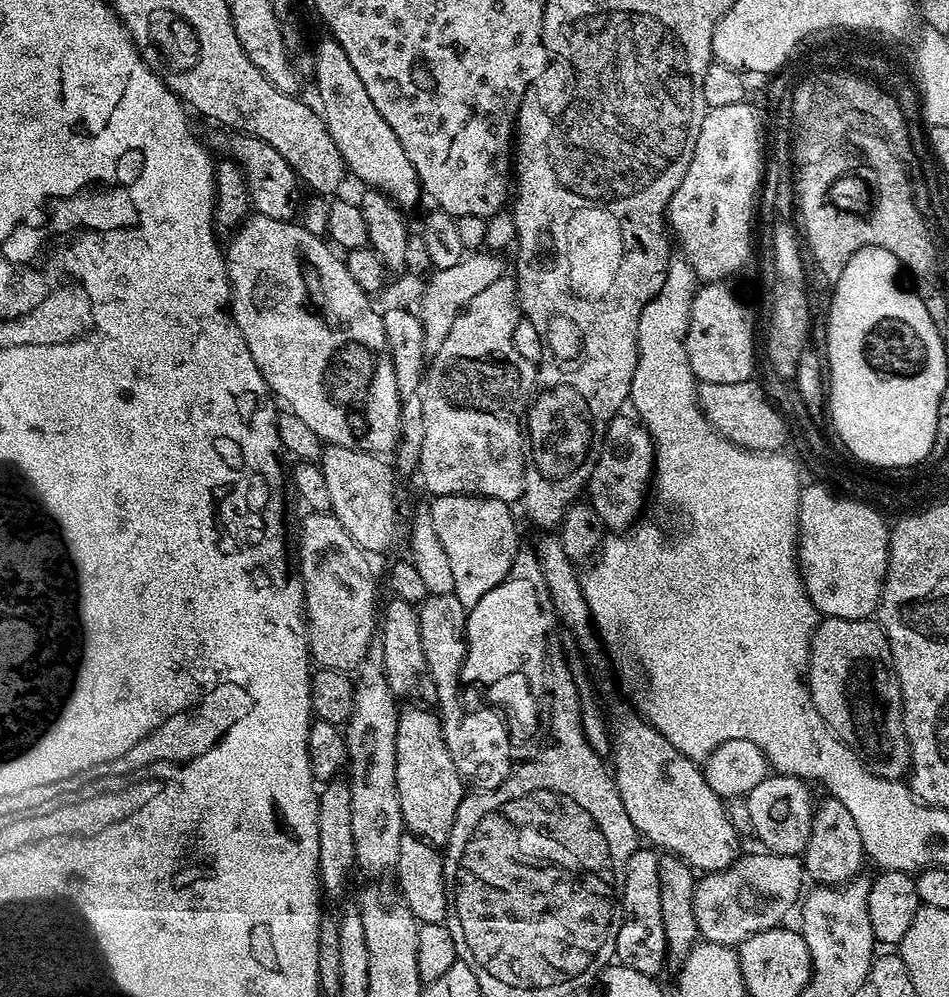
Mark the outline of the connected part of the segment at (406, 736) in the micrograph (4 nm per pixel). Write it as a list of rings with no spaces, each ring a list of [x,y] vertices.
[[[408,708],[400,712],[398,732],[394,742],[396,765],[394,774],[398,782],[398,806],[402,806],[402,818],[405,829],[413,836],[428,841],[433,846],[444,846],[448,843],[448,835],[454,826],[454,814],[458,814],[458,806],[466,795],[466,781],[454,766],[454,758],[448,749],[449,741],[444,740],[444,728],[440,720],[432,712],[424,708]]]

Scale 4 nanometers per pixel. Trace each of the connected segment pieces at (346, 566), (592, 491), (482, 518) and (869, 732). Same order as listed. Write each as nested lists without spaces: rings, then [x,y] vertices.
[[[309,511],[306,516],[300,524],[298,579],[304,586],[308,651],[320,668],[347,673],[362,662],[378,632],[376,580],[364,549],[346,534],[346,526],[331,511]]]
[[[621,414],[610,422],[600,457],[590,474],[586,489],[587,503],[591,504],[608,530],[628,530],[637,523],[636,515],[644,504],[644,491],[647,488],[649,491],[654,480],[657,456],[652,435],[643,424],[629,416]]]
[[[437,496],[431,501],[430,511],[434,530],[438,530],[438,538],[450,561],[450,570],[454,574],[454,590],[452,595],[462,602],[462,606],[471,609],[478,605],[490,590],[508,578],[511,564],[521,547],[520,536],[516,533],[516,520],[512,517],[513,509],[506,502],[486,498],[485,496]]]
[[[825,616],[817,623],[812,635],[812,641],[810,642],[810,654],[808,655],[808,689],[810,690],[810,698],[818,710],[818,714],[832,727],[832,733],[844,745],[857,752],[860,759],[872,769],[872,773],[875,776],[881,776],[887,780],[903,781],[909,775],[912,767],[912,755],[910,754],[908,739],[904,733],[904,699],[900,693],[900,683],[898,682],[896,667],[892,665],[892,652],[888,649],[888,639],[886,638],[884,629],[880,627],[875,619],[851,620],[850,618]]]

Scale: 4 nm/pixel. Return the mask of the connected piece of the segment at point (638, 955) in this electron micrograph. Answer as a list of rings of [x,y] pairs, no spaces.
[[[637,847],[634,854],[630,854],[630,862],[626,862],[624,875],[624,921],[616,935],[615,959],[630,970],[638,970],[638,974],[659,977],[659,972],[666,968],[668,947],[666,934],[660,917],[660,903],[658,902],[658,870],[656,865],[658,856],[651,847]]]

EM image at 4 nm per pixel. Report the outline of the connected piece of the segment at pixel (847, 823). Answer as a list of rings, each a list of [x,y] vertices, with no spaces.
[[[825,798],[815,805],[812,813],[812,829],[802,853],[804,870],[809,881],[820,886],[846,884],[861,875],[860,867],[866,864],[862,834],[858,834],[858,822],[842,802]]]

